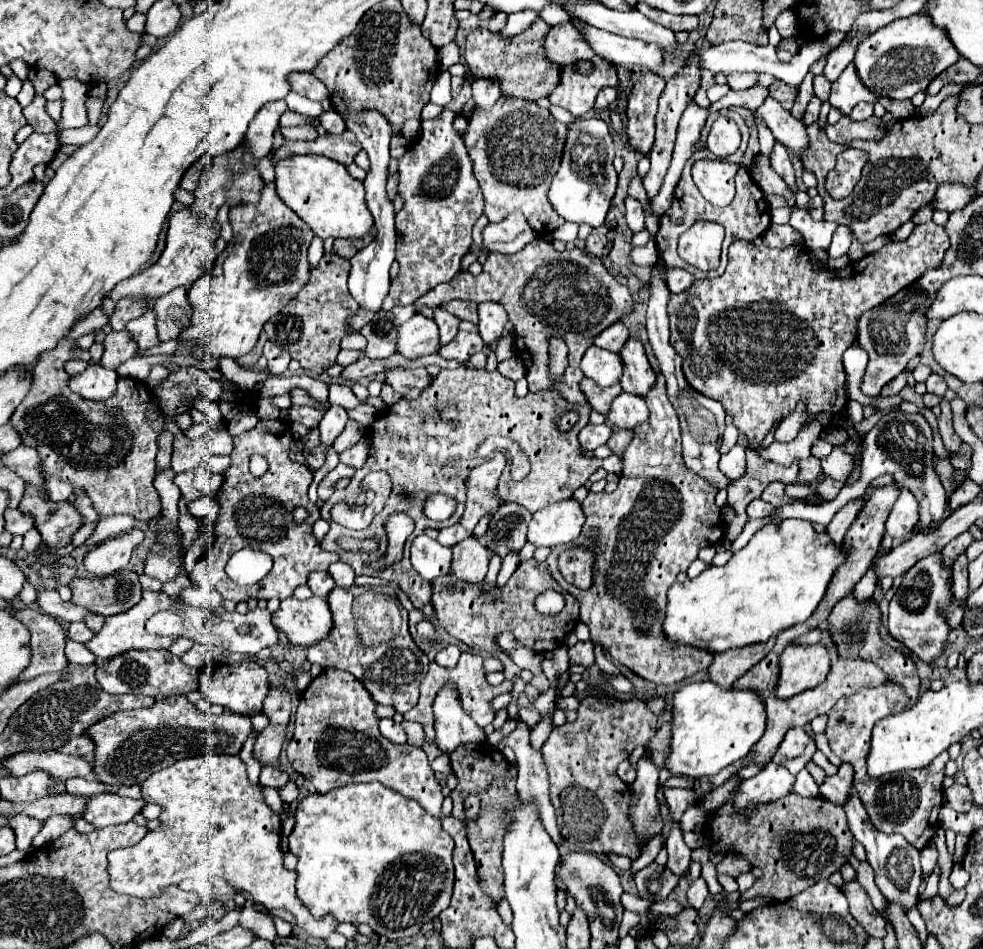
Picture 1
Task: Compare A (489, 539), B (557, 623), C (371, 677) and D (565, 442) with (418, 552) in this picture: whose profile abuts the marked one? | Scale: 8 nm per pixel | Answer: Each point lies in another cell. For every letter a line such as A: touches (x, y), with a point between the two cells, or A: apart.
A: apart
B: touches (438, 576)
C: apart
D: touches (412, 563)

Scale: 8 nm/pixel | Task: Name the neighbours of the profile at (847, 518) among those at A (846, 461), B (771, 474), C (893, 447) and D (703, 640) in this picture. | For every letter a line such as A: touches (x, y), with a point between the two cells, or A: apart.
A: apart
B: apart
C: touches (843, 506)
D: touches (831, 540)

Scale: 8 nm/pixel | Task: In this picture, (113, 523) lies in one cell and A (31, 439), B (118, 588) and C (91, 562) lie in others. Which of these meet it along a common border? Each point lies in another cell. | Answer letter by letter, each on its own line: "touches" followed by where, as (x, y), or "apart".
A: touches (117, 515)
B: apart
C: touches (112, 536)

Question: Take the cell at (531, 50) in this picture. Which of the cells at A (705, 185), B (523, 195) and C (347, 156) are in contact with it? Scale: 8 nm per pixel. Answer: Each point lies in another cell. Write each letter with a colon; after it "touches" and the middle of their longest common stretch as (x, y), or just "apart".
A: apart
B: touches (519, 97)
C: apart

